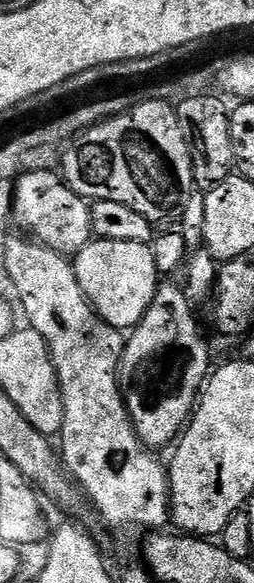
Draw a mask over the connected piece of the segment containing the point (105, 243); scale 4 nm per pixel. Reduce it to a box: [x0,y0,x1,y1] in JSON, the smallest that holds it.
[73,239,160,330]

